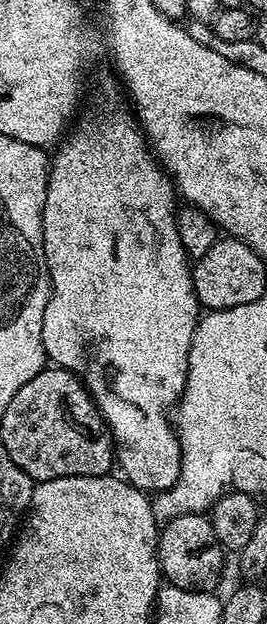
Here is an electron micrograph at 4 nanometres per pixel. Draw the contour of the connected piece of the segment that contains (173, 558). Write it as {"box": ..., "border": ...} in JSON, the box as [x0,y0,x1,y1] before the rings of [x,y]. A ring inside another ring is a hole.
{"box":[159,513,225,592],"border":[[[206,513],[168,518],[159,532],[159,568],[168,583],[182,590],[211,592],[219,582],[225,551],[213,536],[213,524]]]}

